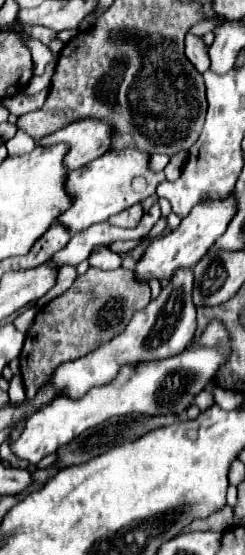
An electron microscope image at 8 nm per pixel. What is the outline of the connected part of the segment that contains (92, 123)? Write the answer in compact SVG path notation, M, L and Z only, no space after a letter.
M84 117L40 139L40 143L42 145L68 143L70 151L64 157L64 165L68 171L72 171L94 161L98 155L104 155L110 149L110 139L112 139L112 129L104 119Z

